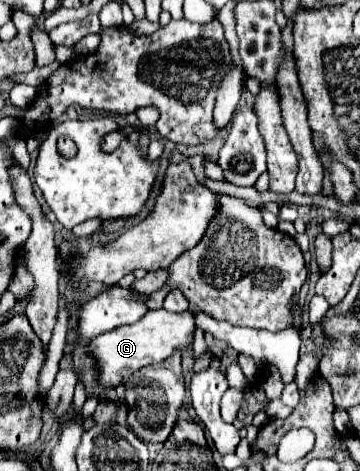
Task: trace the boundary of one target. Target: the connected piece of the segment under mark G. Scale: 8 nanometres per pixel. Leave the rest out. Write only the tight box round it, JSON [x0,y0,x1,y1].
[90,309,198,387]

